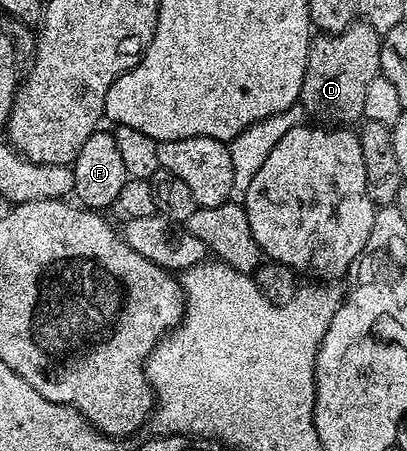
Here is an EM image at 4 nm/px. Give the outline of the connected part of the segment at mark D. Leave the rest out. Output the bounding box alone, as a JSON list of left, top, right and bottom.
[298,21,381,125]

